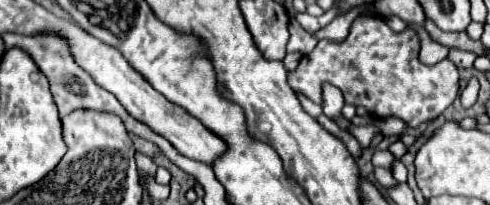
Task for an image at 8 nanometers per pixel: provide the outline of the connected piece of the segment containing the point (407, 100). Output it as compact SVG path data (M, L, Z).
M359 16L343 42L317 42L313 52L303 56L293 76L289 76L289 86L321 104L321 86L333 84L343 92L345 104L365 106L375 118L399 118L407 128L417 128L423 122L435 120L453 104L461 90L459 72L453 62L445 60L447 64L423 66L417 54L419 38L413 28L407 26L397 34L379 16Z

